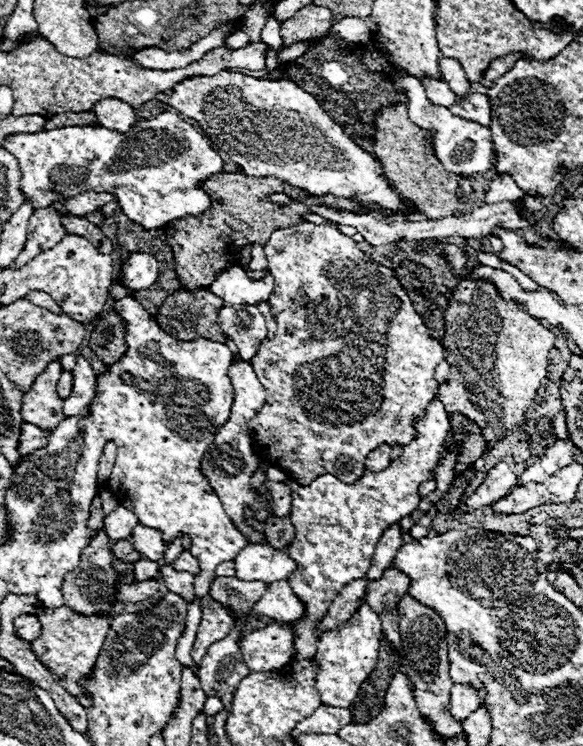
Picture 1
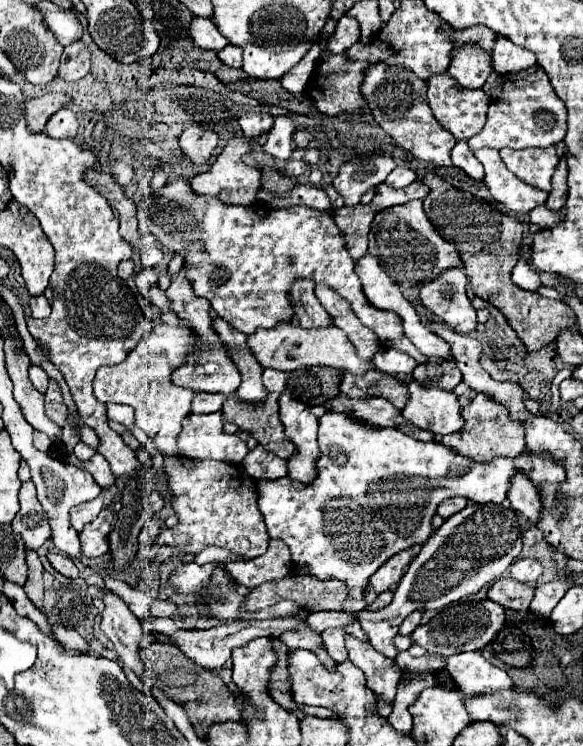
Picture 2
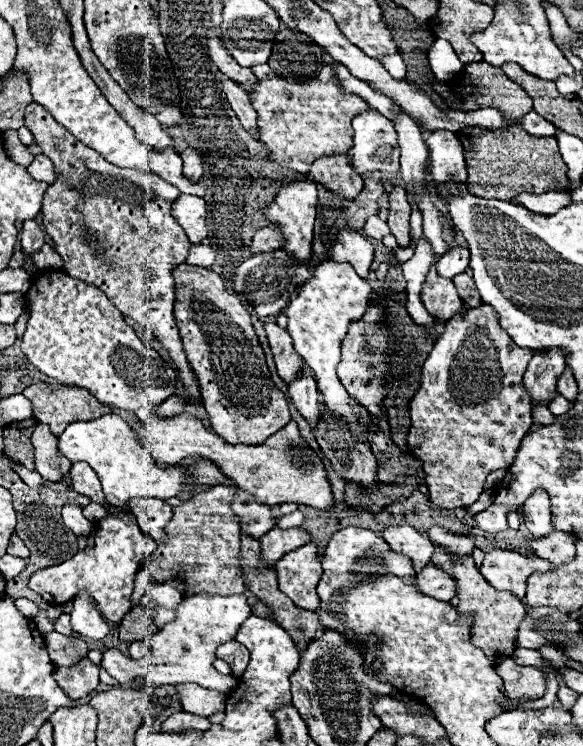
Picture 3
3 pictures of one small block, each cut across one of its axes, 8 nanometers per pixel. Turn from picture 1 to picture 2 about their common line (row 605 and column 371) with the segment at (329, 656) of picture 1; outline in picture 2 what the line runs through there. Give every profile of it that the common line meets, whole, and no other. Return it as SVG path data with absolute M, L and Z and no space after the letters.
M278 324L270 330L256 330L248 334L248 348L252 350L254 358L260 362L262 368L274 368L282 372L308 368L308 366L330 366L330 368L342 368L352 374L364 374L364 370L374 368L372 362L360 360L354 352L354 346L346 338L346 334L336 328L312 328L304 330L296 324Z

